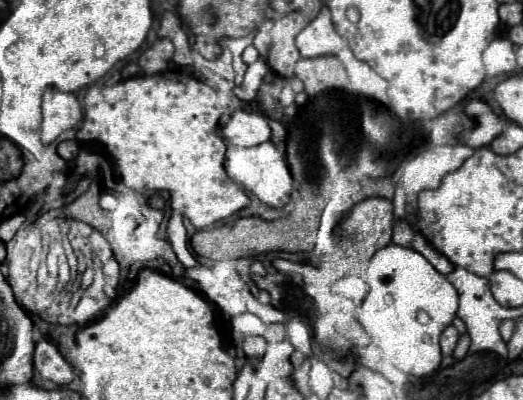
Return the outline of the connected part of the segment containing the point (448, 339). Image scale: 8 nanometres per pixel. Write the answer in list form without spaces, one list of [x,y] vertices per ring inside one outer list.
[[[448,325],[442,333],[442,339],[440,339],[440,347],[442,347],[442,353],[444,355],[452,355],[454,347],[456,347],[456,341],[458,341],[458,331],[454,329],[454,325]]]

